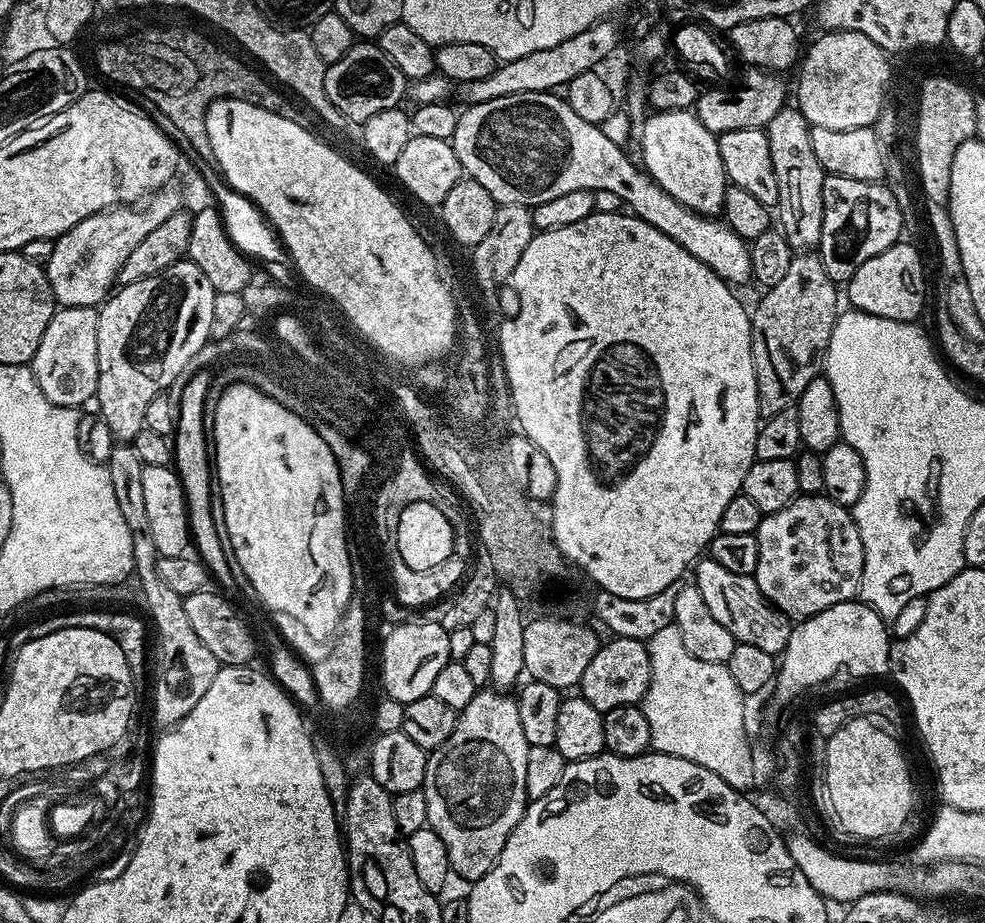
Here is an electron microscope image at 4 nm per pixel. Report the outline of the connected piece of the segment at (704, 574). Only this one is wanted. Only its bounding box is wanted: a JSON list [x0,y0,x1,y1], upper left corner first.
[694,558,794,656]

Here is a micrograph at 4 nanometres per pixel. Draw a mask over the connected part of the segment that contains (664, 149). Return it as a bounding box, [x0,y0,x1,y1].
[640,110,730,217]

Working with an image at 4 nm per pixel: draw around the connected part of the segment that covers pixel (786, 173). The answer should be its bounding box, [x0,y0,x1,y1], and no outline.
[766,106,826,253]

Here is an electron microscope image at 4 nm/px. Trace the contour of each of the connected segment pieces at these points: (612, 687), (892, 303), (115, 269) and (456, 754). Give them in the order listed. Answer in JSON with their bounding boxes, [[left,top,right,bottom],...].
[[578,636,652,713],[846,242,928,324],[46,186,181,308],[422,690,529,882]]

